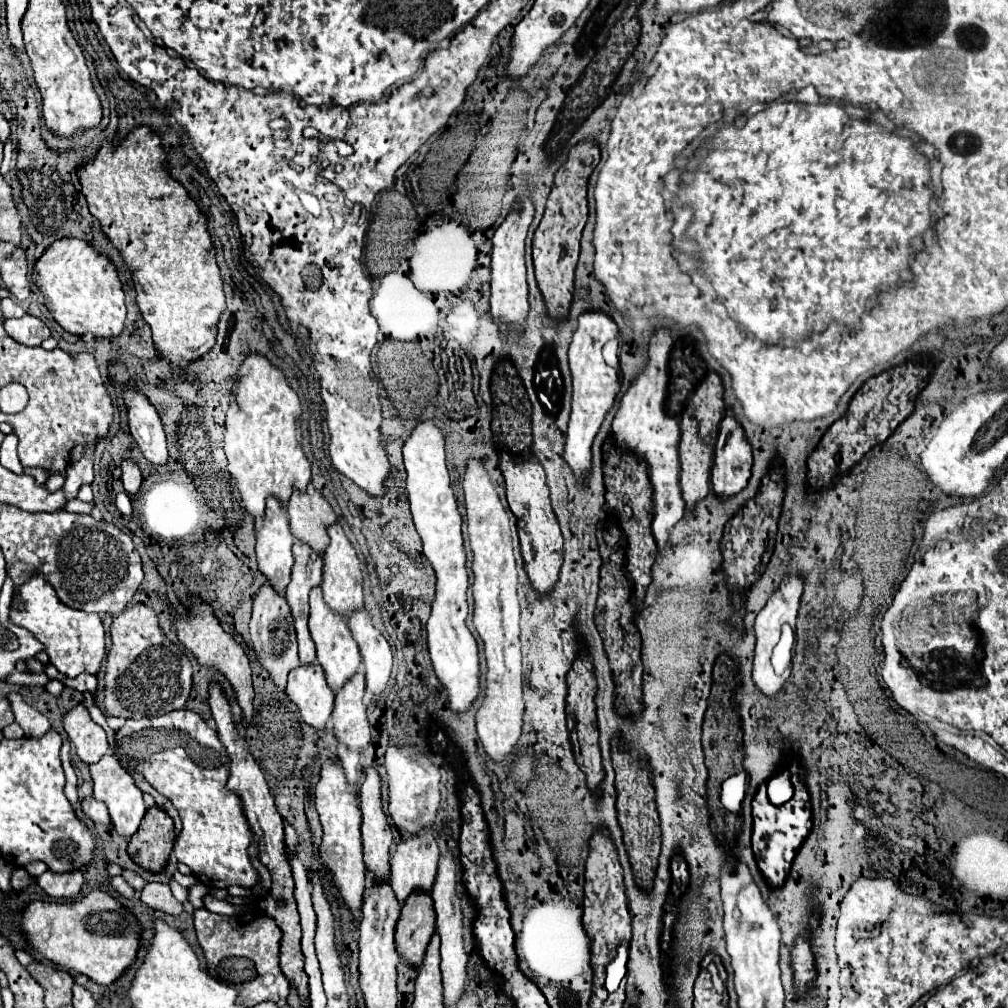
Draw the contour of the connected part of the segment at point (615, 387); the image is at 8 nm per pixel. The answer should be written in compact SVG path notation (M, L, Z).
M587 309L577 317L577 329L569 347L569 365L573 373L573 411L565 443L565 461L573 469L579 483L591 469L593 439L603 423L605 413L613 407L615 395L619 391L619 367L609 367L601 353L605 343L611 339L619 339L619 329L607 313Z

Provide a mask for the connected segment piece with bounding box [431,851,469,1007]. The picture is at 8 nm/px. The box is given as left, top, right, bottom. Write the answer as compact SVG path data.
M451 851L441 855L441 859L439 859L431 897L433 897L435 913L437 913L437 931L441 935L441 973L443 973L445 1005L453 1007L455 999L459 999L459 995L463 993L463 987L467 985L465 967L467 967L469 955L465 953L465 947L463 947L463 911L461 911L461 901L457 897L457 867L455 867Z

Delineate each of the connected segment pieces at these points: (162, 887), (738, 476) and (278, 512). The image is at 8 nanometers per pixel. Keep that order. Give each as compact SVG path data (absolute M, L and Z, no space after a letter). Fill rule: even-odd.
M147 883L141 891L141 901L157 911L179 915L183 911L183 905L171 895L171 889L167 883Z
M727 409L719 427L719 437L715 443L713 469L711 469L711 485L717 495L735 495L743 491L751 477L753 453L751 443L733 417L733 411Z
M277 497L267 499L263 521L257 525L257 561L263 575L275 591L285 593L293 567L293 535L289 531L289 515Z

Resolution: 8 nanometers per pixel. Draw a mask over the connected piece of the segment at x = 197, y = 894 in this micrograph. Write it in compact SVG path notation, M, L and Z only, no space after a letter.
M195 883L195 885L191 885L189 889L189 903L195 907L195 909L199 909L199 907L203 907L203 895L207 893L207 887L203 887L203 883Z

